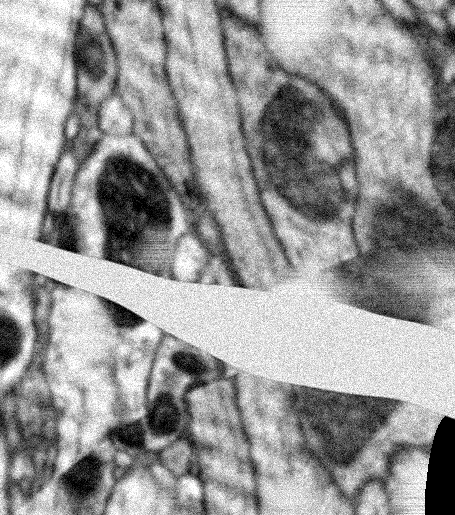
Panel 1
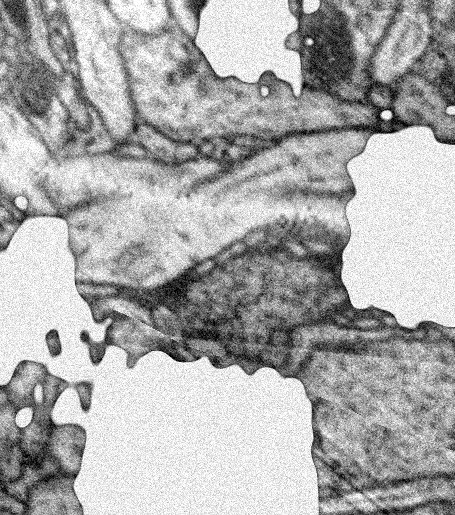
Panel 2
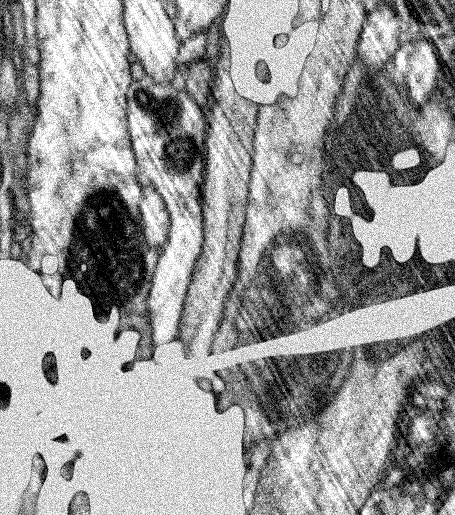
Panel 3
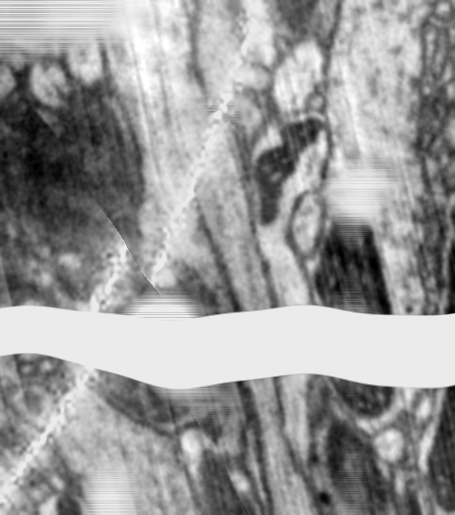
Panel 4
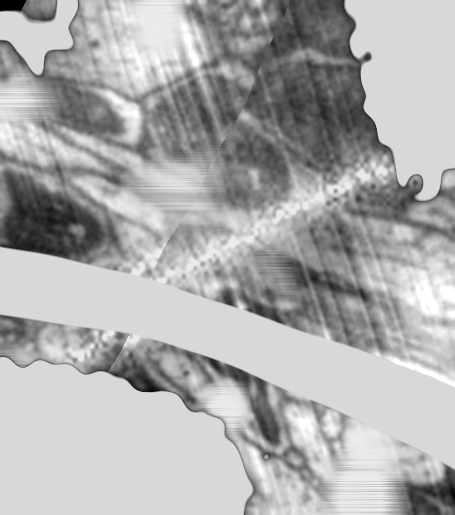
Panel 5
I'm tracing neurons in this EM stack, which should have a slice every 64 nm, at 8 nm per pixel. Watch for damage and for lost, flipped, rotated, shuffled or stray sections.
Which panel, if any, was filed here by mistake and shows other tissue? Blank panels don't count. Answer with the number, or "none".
2

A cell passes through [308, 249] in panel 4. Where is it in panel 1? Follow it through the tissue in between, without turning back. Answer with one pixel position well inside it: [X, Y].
[190, 259]

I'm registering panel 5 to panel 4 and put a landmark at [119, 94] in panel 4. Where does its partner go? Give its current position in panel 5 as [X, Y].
[404, 222]

